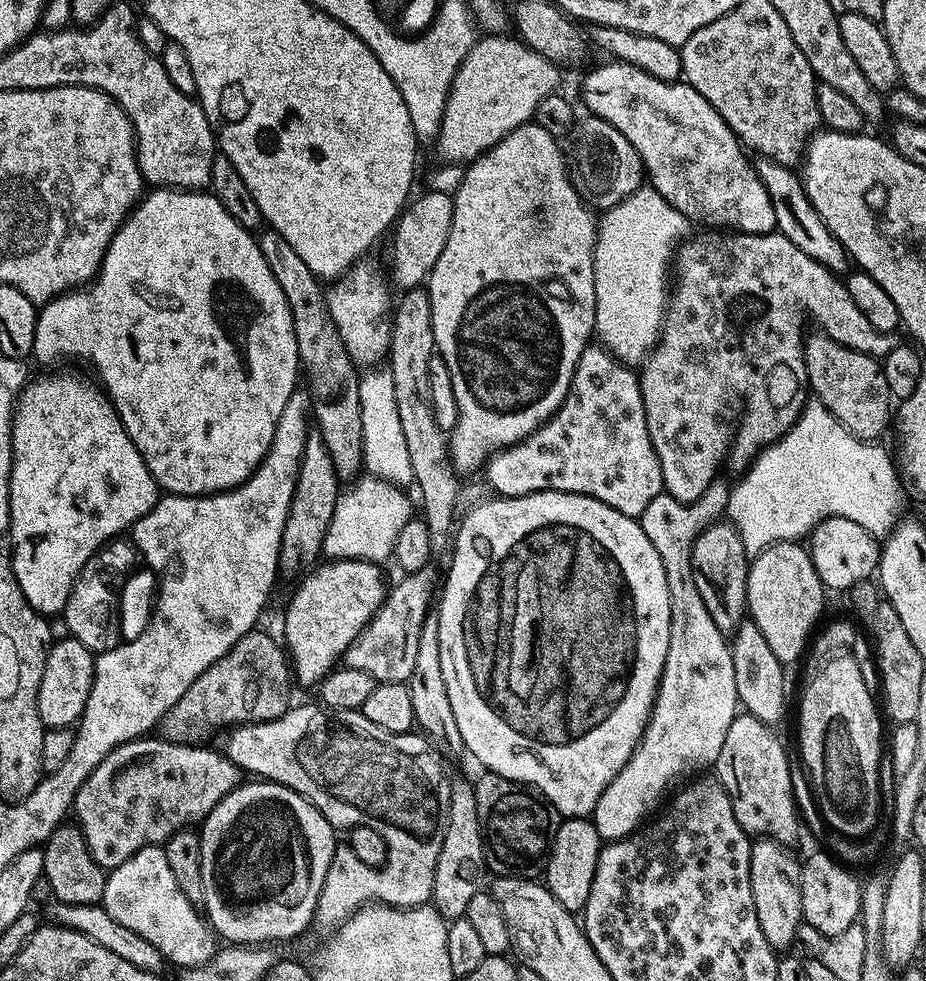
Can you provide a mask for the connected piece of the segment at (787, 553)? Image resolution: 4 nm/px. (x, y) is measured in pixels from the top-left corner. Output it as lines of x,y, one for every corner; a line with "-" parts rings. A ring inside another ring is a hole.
803,543
772,544
761,556
755,557
749,563
747,615
751,623
756,624
758,630
762,630
762,638
766,638
770,650
774,650
774,658
778,658
785,666
791,666
803,654
804,647
808,644
808,635
824,612
824,595
826,589
818,578
818,570
814,570
812,553

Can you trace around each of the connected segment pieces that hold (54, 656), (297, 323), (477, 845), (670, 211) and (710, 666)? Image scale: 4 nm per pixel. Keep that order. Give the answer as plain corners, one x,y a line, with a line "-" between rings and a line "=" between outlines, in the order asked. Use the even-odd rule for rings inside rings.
67,638
57,640
49,647
46,666
42,670
42,682
38,686
38,714
45,729
72,728
84,715
86,698
90,698
90,686
94,682
96,656
82,642
=
265,227
258,236
262,258
266,258
266,266
274,273
278,286
282,286
282,294
286,294
286,302
290,306
290,318
294,322
294,334
298,342
300,367
303,375
308,375
307,391
310,393
310,412
314,424
318,427
318,435
326,442
326,450
330,450
330,458
334,462
334,470
341,481
352,482
361,475
364,459
362,458
362,402
360,401
360,377
358,366
353,363
334,322
328,313
328,301
321,281
312,273
310,266
298,258
298,254
290,247
290,242
278,234
278,230
=
464,780
451,781
450,814
446,838
442,838
442,850
438,854
438,866
434,870
434,890
431,903
445,918
463,917
470,898
484,887
486,873
486,851
484,832
480,829
480,804
476,792
=
651,186
635,188
626,199
622,202
618,202
612,208
607,209
607,211
599,217
596,230
596,249
594,250
594,298
596,299
596,327
594,332
598,340
600,336
599,343
607,348
621,364
627,364
629,366
643,365
648,353
656,347
656,342
660,338
660,330
664,327
664,313
670,299
670,269
673,267
674,257
678,252
678,246
683,245
686,237
689,235
689,233
687,234
688,227
690,227
689,219
683,216
678,209
675,209
674,206
658,192
658,190
=
723,478
712,480
691,504
683,504
665,491
659,492
638,517
642,534
650,538
654,550
658,550
658,558
662,558
662,570
666,570
666,586
670,590
670,650
644,737
626,766
606,786
592,811
590,819
601,841
631,836
665,803
669,793
703,773
700,772
703,768
711,769
718,754
722,754
726,730
730,730
730,722
738,714
730,640
714,626
714,618
710,618
710,610
706,610
702,594
698,594
692,569
694,542
710,525
725,519
731,493
732,484

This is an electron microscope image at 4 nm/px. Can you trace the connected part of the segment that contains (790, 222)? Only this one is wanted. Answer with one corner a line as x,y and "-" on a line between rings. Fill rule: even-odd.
767,158
757,159
754,165
762,180
762,185
769,191
770,202
774,204
776,227
780,233
786,238
790,238
790,242
794,242
794,246
798,246
798,250
802,250
802,254
810,254
810,258
814,258
822,266
829,268
831,272
847,273
850,268
848,251
842,246
842,242
838,242
838,238
834,238
834,234
830,232
826,222
822,222
818,210
814,210
810,198
804,192
801,177
797,173
795,176
792,173
795,171
789,165
779,164

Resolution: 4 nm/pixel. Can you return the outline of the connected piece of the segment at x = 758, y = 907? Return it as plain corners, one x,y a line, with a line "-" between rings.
760,838
753,843
750,854
750,886
754,894
754,910
758,914
758,926
762,926
762,934
766,934
766,942
774,950
788,950
802,929
802,890
800,889
801,861
791,856
789,849
776,840

